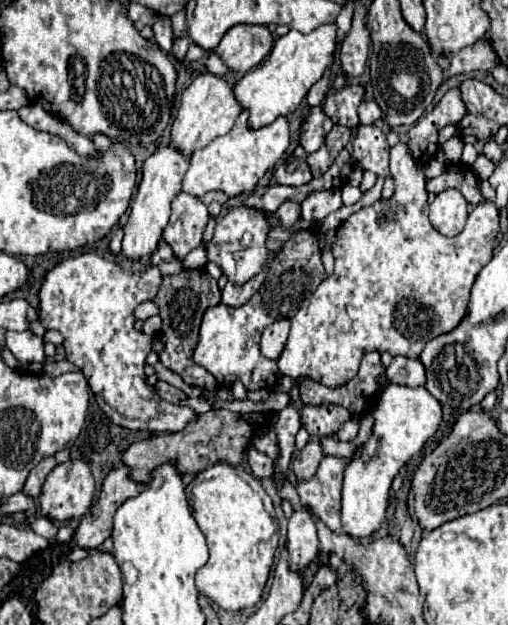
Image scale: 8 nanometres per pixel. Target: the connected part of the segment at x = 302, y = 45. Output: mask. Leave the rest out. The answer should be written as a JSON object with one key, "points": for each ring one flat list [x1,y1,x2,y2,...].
{"points":[[324,24,310,34,302,34,298,30,290,30,286,36,280,36,274,42,270,56,240,78,232,92,238,104,248,110,248,128,256,130,272,124,278,116,286,116,294,112,304,100,310,86,322,78,324,70,332,66,336,52,336,24]]}

